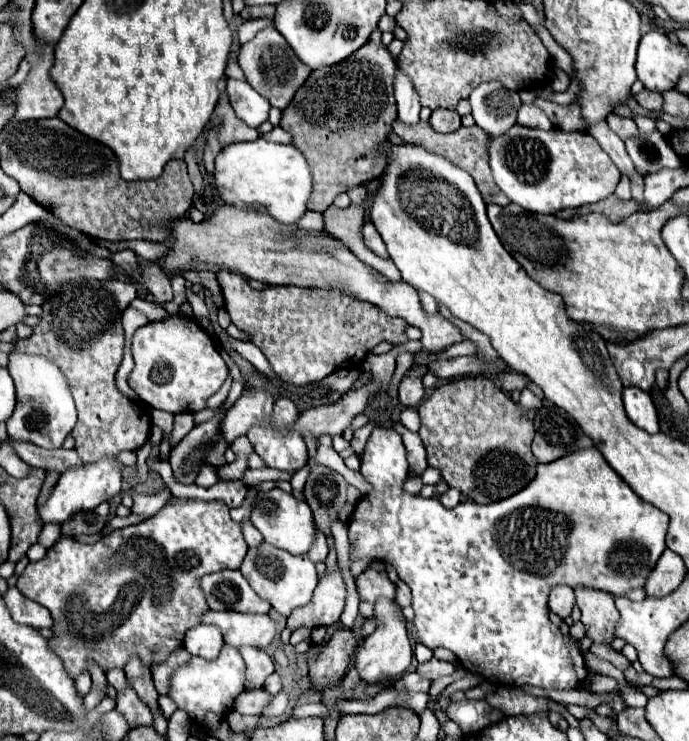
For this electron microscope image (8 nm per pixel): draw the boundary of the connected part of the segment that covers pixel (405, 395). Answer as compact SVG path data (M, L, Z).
M405 376L399 384L399 402L407 408L417 408L425 396L419 376Z

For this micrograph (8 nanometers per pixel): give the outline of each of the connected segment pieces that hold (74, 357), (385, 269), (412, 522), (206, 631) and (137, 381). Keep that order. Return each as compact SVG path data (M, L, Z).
M133 282L65 284L57 296L43 304L41 324L35 326L33 336L15 342L15 352L45 356L63 370L79 410L79 420L71 436L75 438L79 456L89 464L111 454L115 456L121 450L139 450L147 442L151 430L149 414L127 400L115 386L115 374L123 360L121 312L135 296Z
M329 206L323 212L323 220L325 220L325 230L337 238L341 238L341 242L345 242L349 246L349 250L363 260L365 264L373 266L375 270L379 270L381 274L385 274L391 282L401 280L401 274L397 270L397 266L391 260L383 260L377 254L373 254L361 238L361 226L363 226L363 206L357 208L337 208L337 206Z
M375 428L373 434L369 436L365 450L363 450L363 460L361 460L361 474L369 484L373 484L373 492L369 492L365 498L361 498L353 510L351 522L349 522L349 542L351 542L351 554L357 552L361 558L371 556L379 558L385 562L391 562L399 574L399 578L411 588L413 592L413 608L415 608L415 628L421 638L421 642L429 648L449 648L463 664L465 670L479 674L481 678L501 684L501 686L539 686L545 690L579 690L583 680L587 678L585 670L585 660L579 648L575 646L575 640L570 636L563 636L559 630L555 630L555 624L549 620L549 608L547 608L547 598L549 590L557 584L567 584L571 588L575 586L585 586L593 590L607 592L611 596L623 596L635 588L641 588L649 576L649 572L655 568L659 556L665 550L665 534L669 526L669 516L665 512L659 512L653 504L641 500L627 484L625 480L607 464L603 454L597 448L587 448L579 450L573 454L567 454L559 460L547 462L547 464L537 464L537 474L535 478L519 492L513 494L511 498L505 498L503 502L493 502L487 506L479 506L475 502L461 502L457 508L447 510L441 506L439 500L431 498L421 498L415 494L409 494L403 490L403 482L409 474L407 458L405 458L405 446L401 442L401 436L393 428Z
M199 624L187 632L183 646L193 656L201 656L205 660L215 660L223 648L223 638L221 638L219 630L215 630L215 626Z
M173 316L165 322L149 322L139 328L133 336L133 358L135 368L129 376L129 386L151 408L171 414L203 410L207 400L227 378L225 360L217 352L213 338L183 316Z

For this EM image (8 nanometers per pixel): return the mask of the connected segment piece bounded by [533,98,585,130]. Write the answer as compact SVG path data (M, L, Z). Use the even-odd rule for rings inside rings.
M535 98L533 104L539 106L549 116L553 126L557 126L561 130L585 130L585 122L581 118L581 110L577 104L559 106L559 104L553 104L543 98Z

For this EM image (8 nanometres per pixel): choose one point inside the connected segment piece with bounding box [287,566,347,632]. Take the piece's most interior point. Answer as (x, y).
(327, 603)

